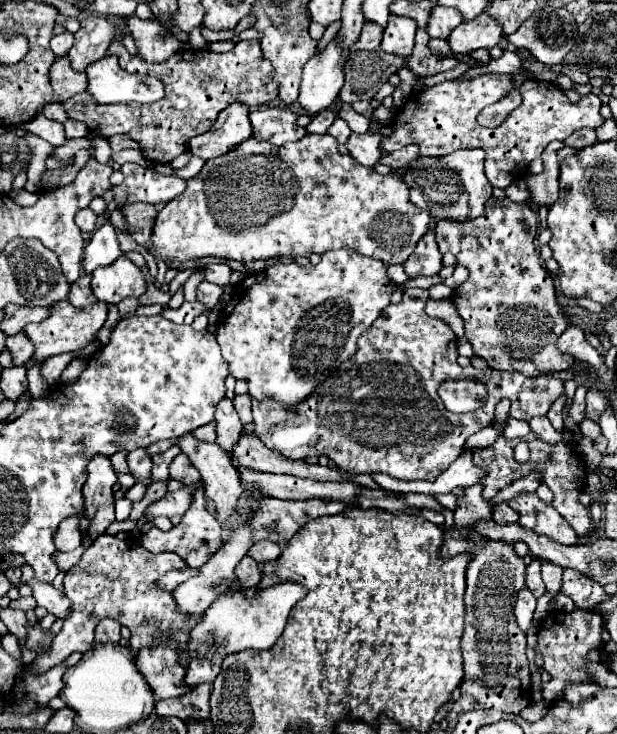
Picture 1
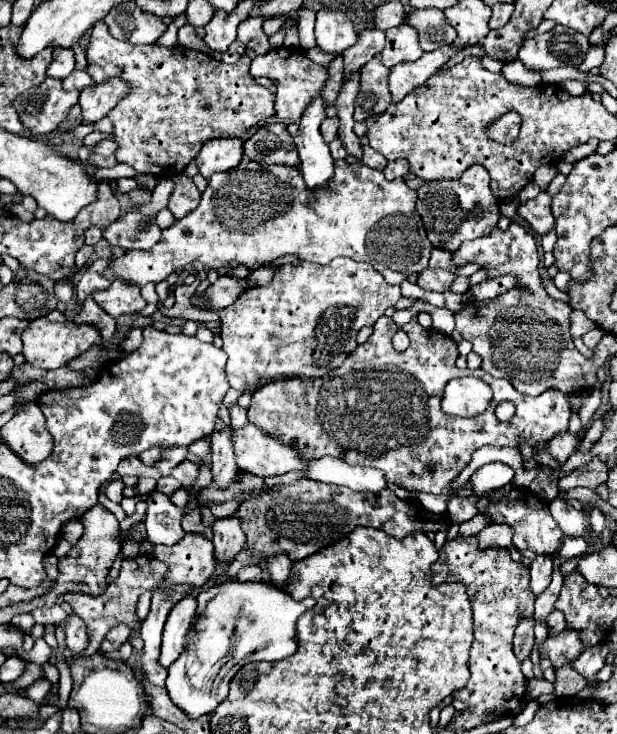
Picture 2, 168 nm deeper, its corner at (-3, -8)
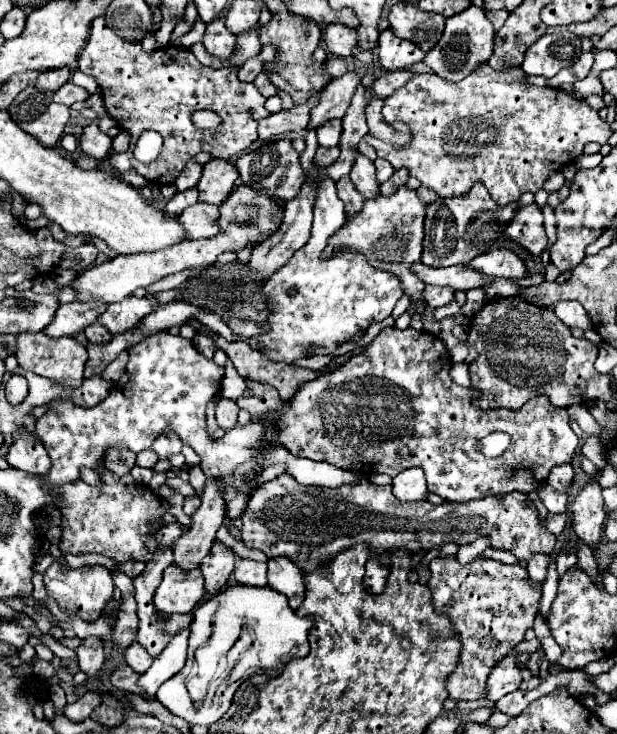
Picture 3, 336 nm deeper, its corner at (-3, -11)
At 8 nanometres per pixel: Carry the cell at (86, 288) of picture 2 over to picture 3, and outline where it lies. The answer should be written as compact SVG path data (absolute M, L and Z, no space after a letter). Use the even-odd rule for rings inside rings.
M71 302L71 304L59 304L55 318L47 328L43 330L49 338L63 338L63 336L75 336L83 332L87 326L97 322L97 316L107 310L107 304L103 302Z

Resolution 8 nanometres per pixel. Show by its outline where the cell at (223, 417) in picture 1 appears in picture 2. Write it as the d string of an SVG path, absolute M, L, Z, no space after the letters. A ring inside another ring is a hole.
M227 425L225 429L209 435L211 455L213 455L211 471L213 471L213 481L217 487L227 487L237 477L235 447L231 445L231 433L233 433L233 429Z

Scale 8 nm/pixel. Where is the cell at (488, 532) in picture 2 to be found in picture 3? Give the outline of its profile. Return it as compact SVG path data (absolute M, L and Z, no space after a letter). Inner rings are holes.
M483 536L481 540L475 540L475 542L471 542L471 544L459 546L455 558L457 558L461 564L467 564L467 562L473 562L485 548L489 548L489 538L487 538L487 536Z

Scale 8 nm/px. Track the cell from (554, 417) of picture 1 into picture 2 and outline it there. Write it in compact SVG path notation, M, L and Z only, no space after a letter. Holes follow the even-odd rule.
M559 433L559 437L553 437L549 441L551 455L561 463L565 463L567 457L575 451L575 445L577 445L577 437L571 433Z

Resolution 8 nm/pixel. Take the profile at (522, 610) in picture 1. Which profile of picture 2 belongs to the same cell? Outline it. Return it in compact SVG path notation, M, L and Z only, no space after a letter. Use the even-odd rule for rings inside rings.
M525 617L523 621L519 621L517 631L515 631L515 639L513 639L513 651L519 657L519 661L525 661L535 645L535 637L533 637L533 627L535 627L535 619L533 617Z

